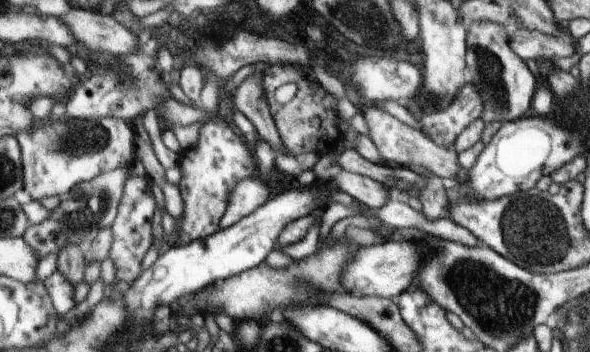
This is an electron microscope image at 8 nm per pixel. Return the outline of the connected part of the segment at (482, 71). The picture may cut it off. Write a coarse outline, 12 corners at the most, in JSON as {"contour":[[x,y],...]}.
{"contour":[[503,26],[468,29],[484,124],[532,114],[538,81]]}

